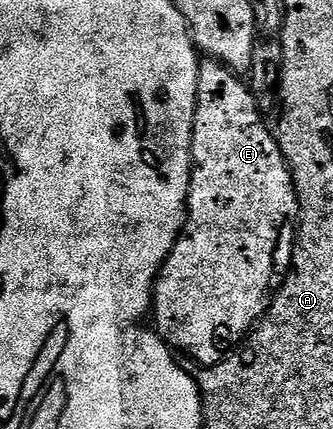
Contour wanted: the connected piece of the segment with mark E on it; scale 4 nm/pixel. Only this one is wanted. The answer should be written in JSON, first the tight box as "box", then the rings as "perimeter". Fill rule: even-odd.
{"box":[153,59,299,366],"perimeter":[[[203,59],[199,62],[197,75],[197,103],[195,104],[195,126],[191,136],[191,190],[187,196],[187,222],[183,224],[181,235],[167,256],[167,262],[161,267],[155,278],[153,290],[153,317],[160,337],[180,354],[188,353],[200,366],[217,365],[228,353],[232,352],[259,324],[267,311],[268,304],[276,292],[277,286],[286,278],[291,268],[291,255],[295,252],[295,234],[299,223],[299,197],[295,193],[295,184],[291,178],[291,169],[279,149],[276,134],[267,130],[264,114],[260,113],[251,94],[250,84],[234,69],[227,68],[221,61]]]}

